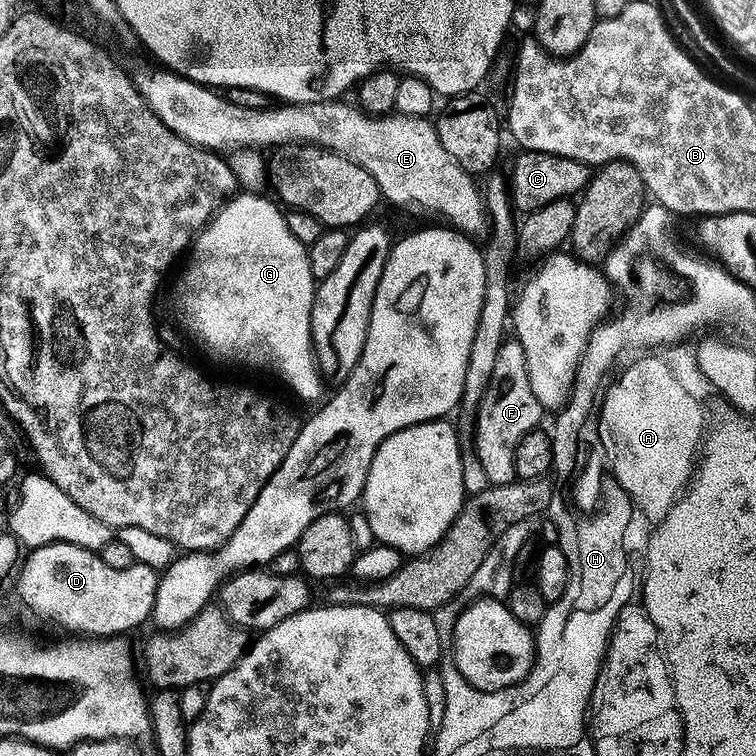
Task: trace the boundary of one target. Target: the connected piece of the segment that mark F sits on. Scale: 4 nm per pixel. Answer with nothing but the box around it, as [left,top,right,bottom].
[471,338,542,485]

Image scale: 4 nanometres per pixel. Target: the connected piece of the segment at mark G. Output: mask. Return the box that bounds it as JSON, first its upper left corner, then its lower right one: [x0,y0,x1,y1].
[172,190,326,401]

